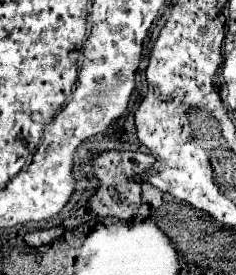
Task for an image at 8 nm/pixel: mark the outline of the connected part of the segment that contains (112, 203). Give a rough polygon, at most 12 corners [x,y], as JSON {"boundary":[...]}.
{"boundary":[[105,151],[101,183],[79,213],[131,219],[141,205],[139,175],[155,165],[139,151]]}

